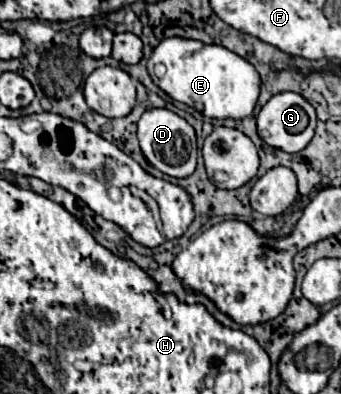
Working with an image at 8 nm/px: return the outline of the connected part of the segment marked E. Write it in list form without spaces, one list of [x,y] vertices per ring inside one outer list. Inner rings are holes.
[[[184,38],[162,40],[154,48],[148,60],[148,72],[154,84],[160,90],[164,90],[172,100],[188,104],[198,112],[202,112],[204,116],[218,120],[226,120],[226,118],[242,120],[250,116],[254,112],[260,94],[260,76],[248,60],[226,50],[224,46],[216,46],[216,44],[208,46],[198,40],[184,40]],[[156,64],[166,66],[164,78],[154,76]]]

